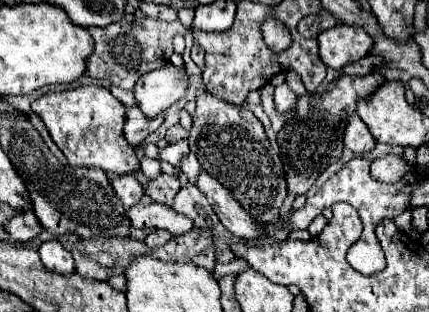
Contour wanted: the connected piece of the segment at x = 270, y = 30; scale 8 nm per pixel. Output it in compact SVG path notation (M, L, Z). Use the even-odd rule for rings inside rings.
M267 19L261 26L261 32L266 45L271 49L285 49L292 42L289 30L275 19Z

